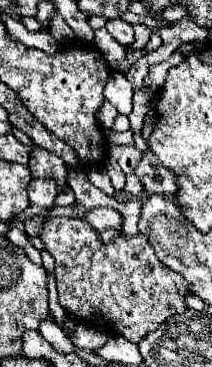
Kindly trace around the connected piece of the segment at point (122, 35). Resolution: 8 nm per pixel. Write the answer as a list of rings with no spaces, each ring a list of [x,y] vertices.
[[[121,18],[107,20],[105,28],[107,28],[107,32],[109,32],[109,34],[119,42],[119,44],[123,44],[123,46],[125,46],[125,44],[133,44],[133,40],[135,40],[131,24],[125,22],[125,20],[121,20]]]

